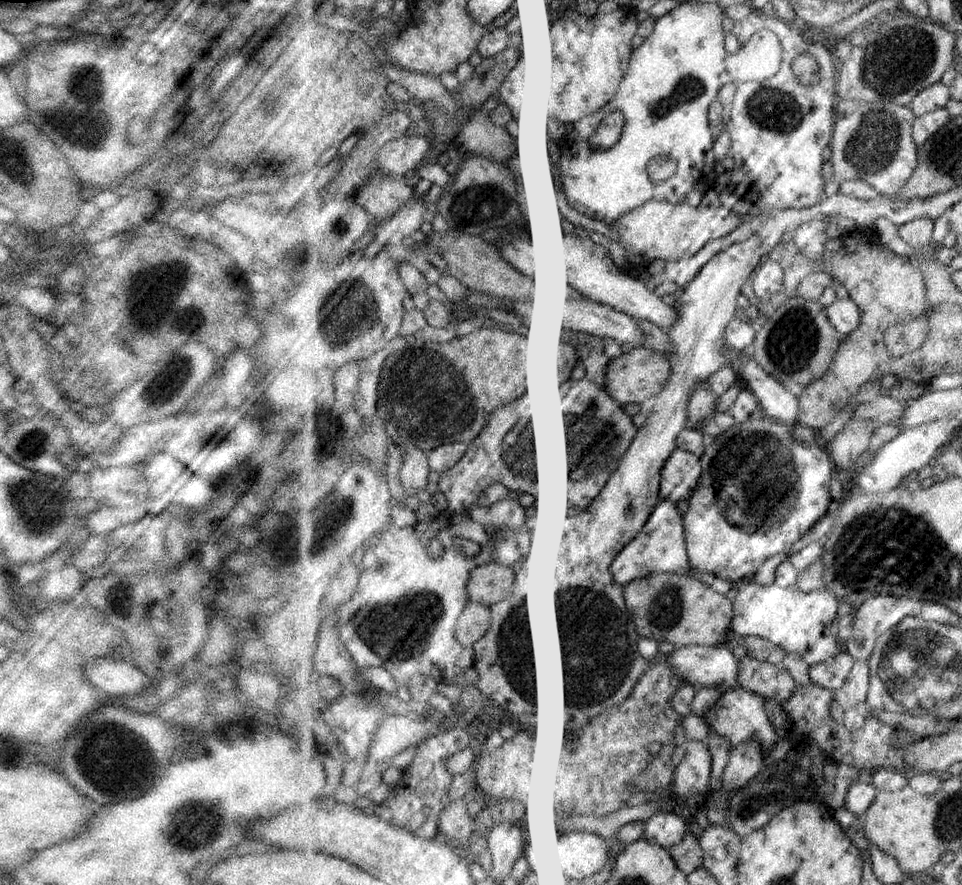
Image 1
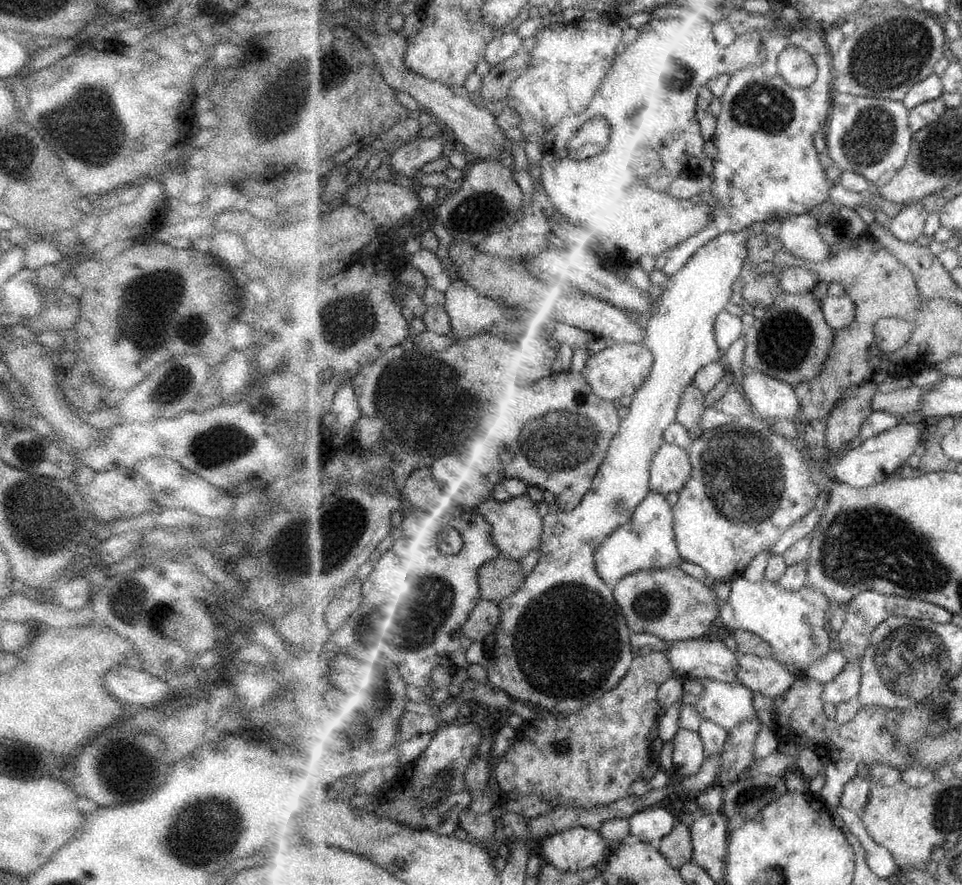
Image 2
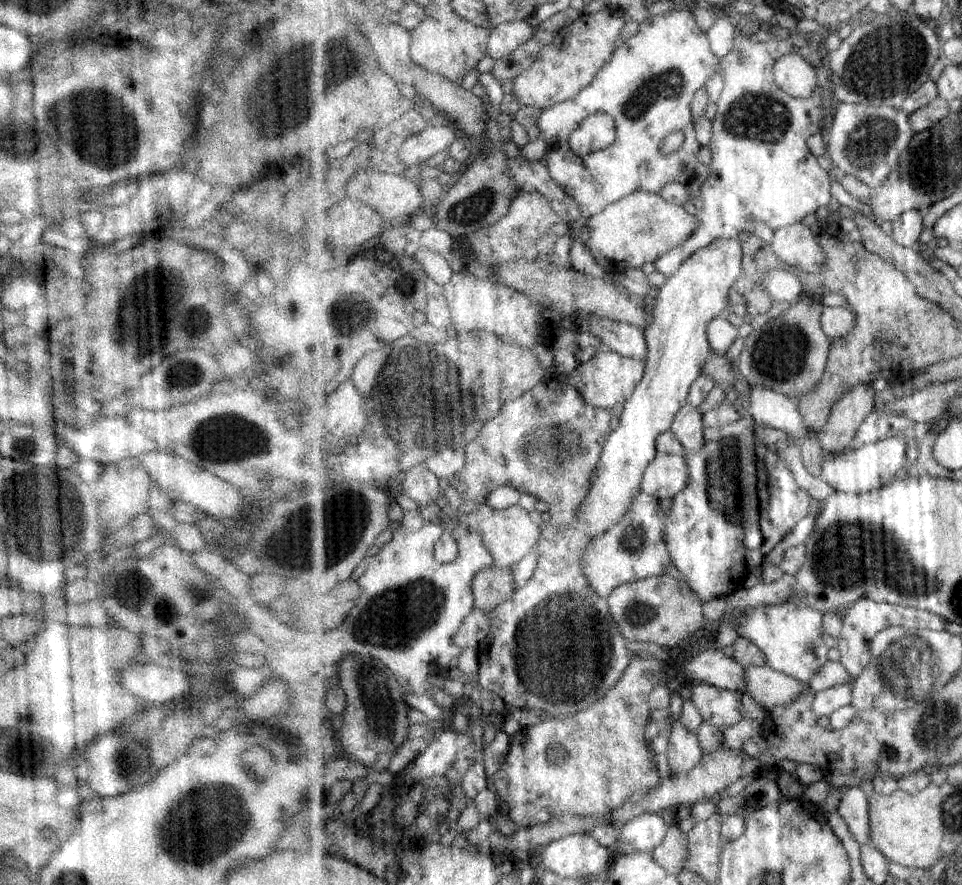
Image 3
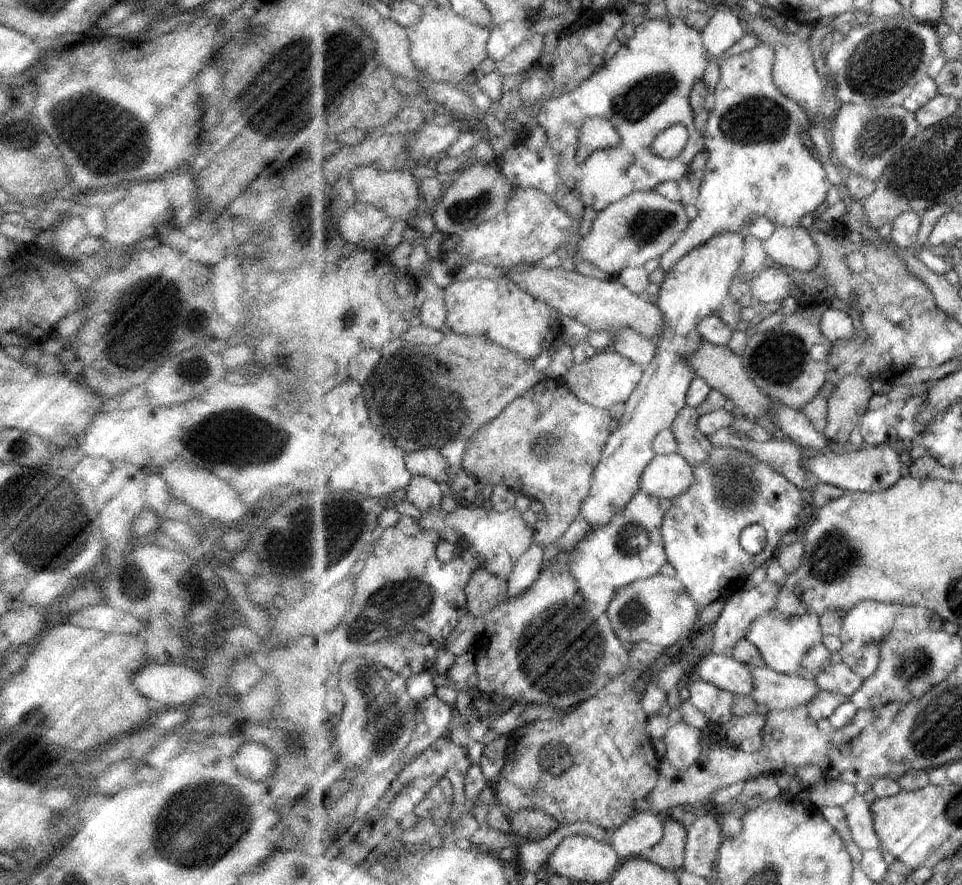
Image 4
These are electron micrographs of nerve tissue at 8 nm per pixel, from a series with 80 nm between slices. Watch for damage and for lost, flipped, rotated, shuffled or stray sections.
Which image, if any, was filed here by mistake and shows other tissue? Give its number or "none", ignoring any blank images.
none

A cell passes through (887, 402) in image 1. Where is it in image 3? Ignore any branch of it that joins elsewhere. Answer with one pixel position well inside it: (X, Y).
(924, 406)

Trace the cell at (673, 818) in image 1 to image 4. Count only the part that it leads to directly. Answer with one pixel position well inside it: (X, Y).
(645, 831)

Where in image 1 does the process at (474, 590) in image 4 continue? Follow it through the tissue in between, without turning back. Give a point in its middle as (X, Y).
(493, 583)

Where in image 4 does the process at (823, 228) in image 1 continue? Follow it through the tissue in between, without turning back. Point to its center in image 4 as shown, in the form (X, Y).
(795, 247)

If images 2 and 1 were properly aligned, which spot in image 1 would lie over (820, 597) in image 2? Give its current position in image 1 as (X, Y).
(829, 604)

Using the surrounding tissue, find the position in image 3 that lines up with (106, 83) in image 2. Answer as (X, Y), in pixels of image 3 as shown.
(109, 76)

